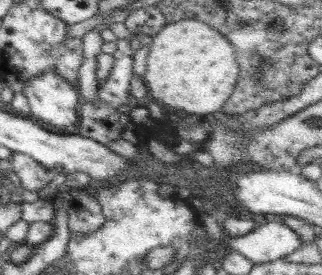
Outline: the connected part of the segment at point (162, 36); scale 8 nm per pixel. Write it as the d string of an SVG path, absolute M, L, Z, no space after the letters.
M192 18L166 23L152 38L143 75L148 95L159 105L170 107L168 111L209 117L221 111L240 73L232 45L206 21Z

